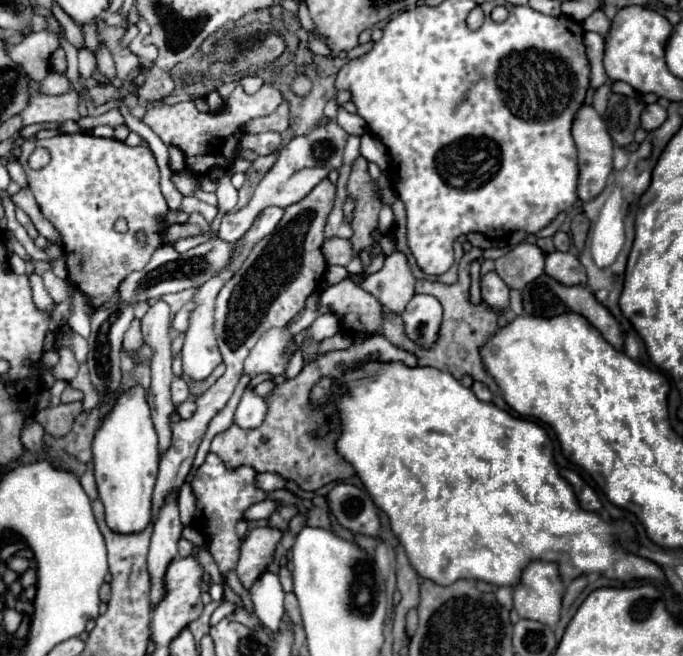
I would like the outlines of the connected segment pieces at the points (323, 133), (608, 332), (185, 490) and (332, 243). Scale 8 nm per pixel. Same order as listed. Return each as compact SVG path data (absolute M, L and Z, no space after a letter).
M332 120L328 124L316 126L312 132L304 134L304 136L296 136L286 148L280 150L280 156L276 160L276 164L272 166L272 170L260 180L252 200L248 202L248 206L244 206L238 212L230 212L222 218L220 230L218 230L218 238L224 242L238 242L244 232L252 226L254 218L268 206L280 206L286 208L290 204L300 202L318 182L322 182L330 170L338 170L342 166L342 156L344 156L344 146L346 146L348 134Z
M542 274L536 282L532 282L532 286L528 286L524 292L524 310L530 316L542 316L542 318L554 318L560 314L580 314L584 316L592 326L596 326L596 330L616 348L616 350L624 350L624 330L620 328L620 324L616 322L616 318L594 298L592 290L586 286L564 286L560 282L556 282L554 278L548 278L546 274Z
M186 482L180 488L178 506L180 506L180 520L182 520L184 526L188 526L192 516L194 516L194 510L196 510L196 498L194 498L194 492L192 492L192 482Z
M328 238L322 246L322 252L328 264L338 266L348 266L348 262L356 256L348 238Z

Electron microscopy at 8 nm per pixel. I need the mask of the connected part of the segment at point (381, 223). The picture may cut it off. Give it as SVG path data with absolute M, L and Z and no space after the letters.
M384 206L382 212L380 212L380 220L378 220L378 228L380 228L382 234L386 234L386 232L390 230L392 220L394 220L394 216L392 216L392 208L390 208L390 206Z

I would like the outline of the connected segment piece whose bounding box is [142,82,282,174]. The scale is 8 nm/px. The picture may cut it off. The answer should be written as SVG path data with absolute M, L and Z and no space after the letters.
M266 82L252 96L246 94L242 86L236 86L236 90L226 98L224 106L216 112L200 112L194 100L186 100L178 104L158 102L148 108L142 120L164 140L164 144L176 146L184 152L186 168L190 172L208 174L212 168L230 168L240 138L244 134L244 124L248 124L252 118L272 114L280 102L282 102L282 94L274 88L272 82Z

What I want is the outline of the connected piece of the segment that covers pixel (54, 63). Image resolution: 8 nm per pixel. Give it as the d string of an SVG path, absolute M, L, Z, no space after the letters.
M58 48L56 52L52 52L50 70L52 72L64 72L66 70L66 56L64 56L64 50L62 48Z

